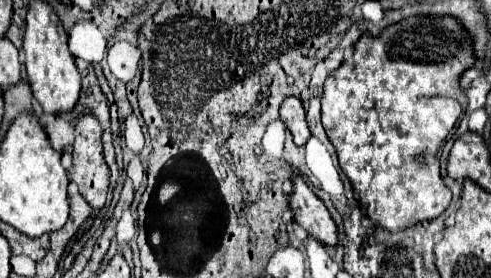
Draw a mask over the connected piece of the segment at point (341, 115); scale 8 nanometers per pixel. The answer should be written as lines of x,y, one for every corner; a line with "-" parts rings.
411,16
387,26
379,36
365,32
351,60
345,60
325,80
321,98
323,128
337,152
339,166
349,178
359,202
367,206
367,218
389,232
433,220
443,214
451,202
451,190
443,184
439,172
439,152
455,128
465,96
459,80
475,64
473,38
465,34
457,18
449,16

